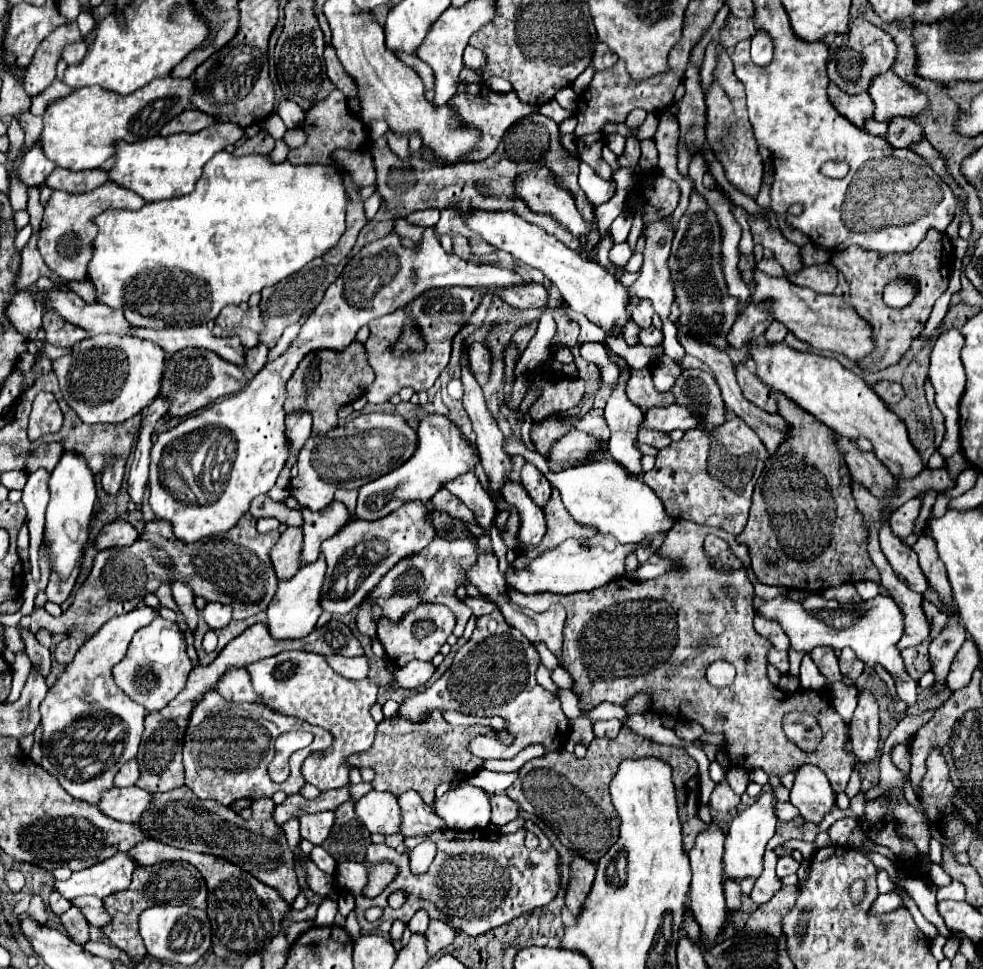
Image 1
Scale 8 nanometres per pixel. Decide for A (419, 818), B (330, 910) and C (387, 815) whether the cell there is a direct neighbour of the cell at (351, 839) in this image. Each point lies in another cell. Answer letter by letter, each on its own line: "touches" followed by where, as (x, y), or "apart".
A: apart
B: apart
C: touches (360, 820)

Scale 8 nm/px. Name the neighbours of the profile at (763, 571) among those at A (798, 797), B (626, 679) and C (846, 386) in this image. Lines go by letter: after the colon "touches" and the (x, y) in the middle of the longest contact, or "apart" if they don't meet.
A: apart
B: touches (746, 547)
C: touches (806, 411)

